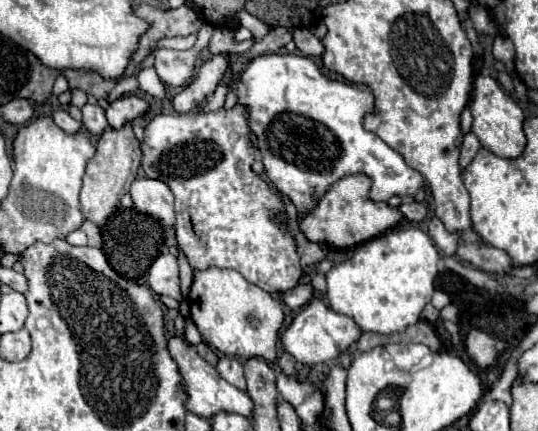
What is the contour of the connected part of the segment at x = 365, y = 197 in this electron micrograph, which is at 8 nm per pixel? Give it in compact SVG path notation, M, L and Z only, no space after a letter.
M365 174L343 176L323 196L319 196L319 204L315 204L311 212L299 216L299 230L309 242L331 244L333 248L343 250L385 234L387 230L395 228L401 220L421 222L427 214L425 206L419 202L401 204L397 208L391 208L387 202L375 202L369 198L369 190L371 190L369 176Z

